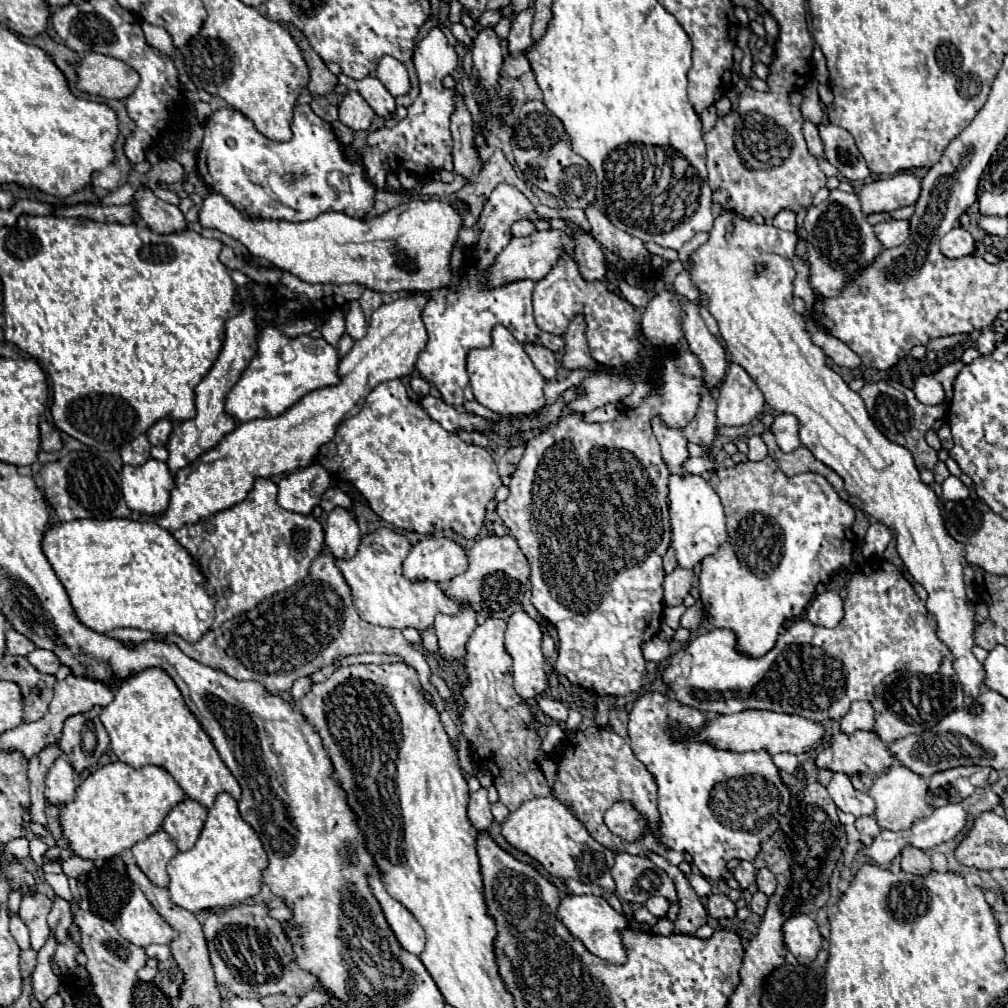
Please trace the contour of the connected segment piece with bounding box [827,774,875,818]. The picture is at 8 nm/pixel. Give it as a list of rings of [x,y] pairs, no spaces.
[[[833,774],[827,784],[827,792],[837,804],[837,808],[841,808],[843,812],[851,812],[857,818],[865,814],[873,814],[875,810],[875,804],[869,798],[869,794],[867,798],[863,798],[863,794],[851,786],[847,774]]]

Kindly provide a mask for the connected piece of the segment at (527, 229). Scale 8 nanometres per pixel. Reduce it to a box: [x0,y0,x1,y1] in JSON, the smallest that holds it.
[511,220,535,236]

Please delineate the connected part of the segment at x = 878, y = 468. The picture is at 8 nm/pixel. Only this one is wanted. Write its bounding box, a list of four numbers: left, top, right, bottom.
[687,212,985,696]

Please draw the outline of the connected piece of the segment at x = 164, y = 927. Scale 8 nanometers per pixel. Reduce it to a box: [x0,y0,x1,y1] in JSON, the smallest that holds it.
[113,890,175,948]

